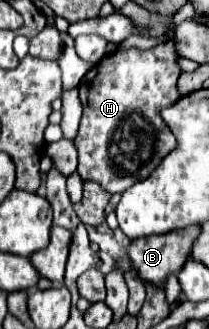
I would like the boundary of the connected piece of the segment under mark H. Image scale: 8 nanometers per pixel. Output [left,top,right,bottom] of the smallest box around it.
[75,41,181,193]

